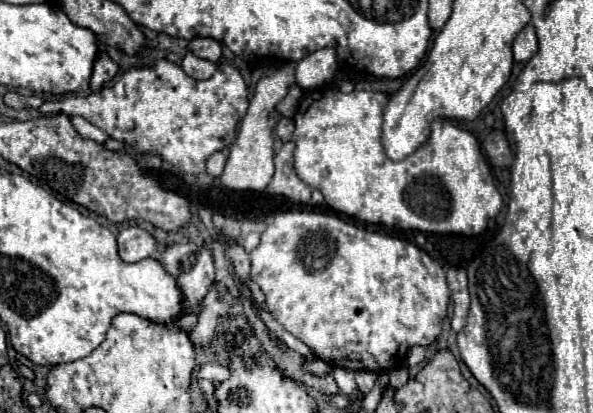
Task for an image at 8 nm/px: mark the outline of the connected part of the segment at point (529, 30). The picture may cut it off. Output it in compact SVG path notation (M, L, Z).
M532 24L524 26L524 30L518 32L518 36L514 38L512 50L514 50L514 60L516 62L528 62L536 54L538 38L536 38L536 32L534 32Z

